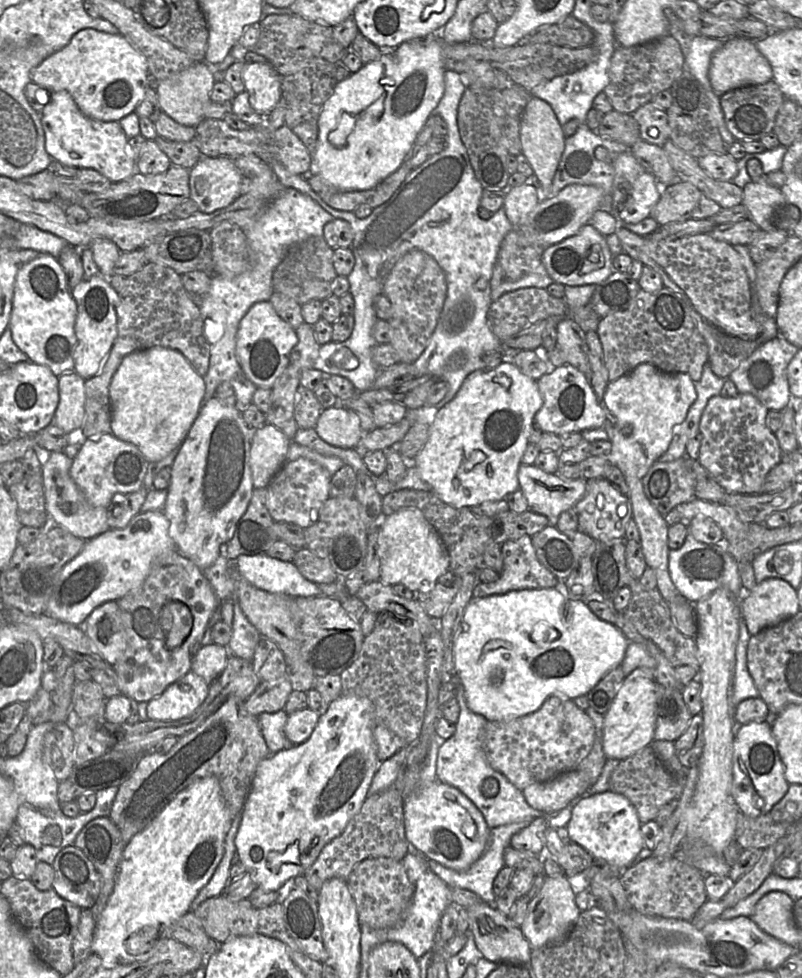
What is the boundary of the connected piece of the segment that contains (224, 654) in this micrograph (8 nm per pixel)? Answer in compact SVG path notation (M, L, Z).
M215 643L201 645L192 659L191 671L211 683L223 672L230 656L224 646Z

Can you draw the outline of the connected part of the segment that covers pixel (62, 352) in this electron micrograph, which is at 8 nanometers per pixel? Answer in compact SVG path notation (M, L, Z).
M40 254L33 261L19 267L8 328L14 343L30 361L48 367L58 377L65 372L74 372L76 318L77 304L57 258Z

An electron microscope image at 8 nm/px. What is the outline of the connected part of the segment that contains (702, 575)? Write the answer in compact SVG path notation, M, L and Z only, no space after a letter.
M688 533L682 547L669 551L668 569L676 589L693 604L718 588L727 590L739 604L745 595L740 578L740 564L728 552L725 543L705 544Z

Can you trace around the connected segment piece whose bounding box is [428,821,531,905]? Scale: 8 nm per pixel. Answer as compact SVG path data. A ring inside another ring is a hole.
M531 821L514 822L491 829L485 852L466 870L457 871L433 860L428 860L428 866L450 888L470 890L489 905L495 905L493 882L499 871L505 867L504 851L510 847L512 836L530 823Z

